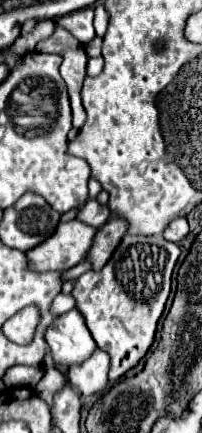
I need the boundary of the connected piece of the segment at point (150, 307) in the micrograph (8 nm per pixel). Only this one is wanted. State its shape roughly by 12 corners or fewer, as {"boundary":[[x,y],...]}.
{"boundary":[[123,236],[73,298],[117,382],[149,350],[181,250]]}

